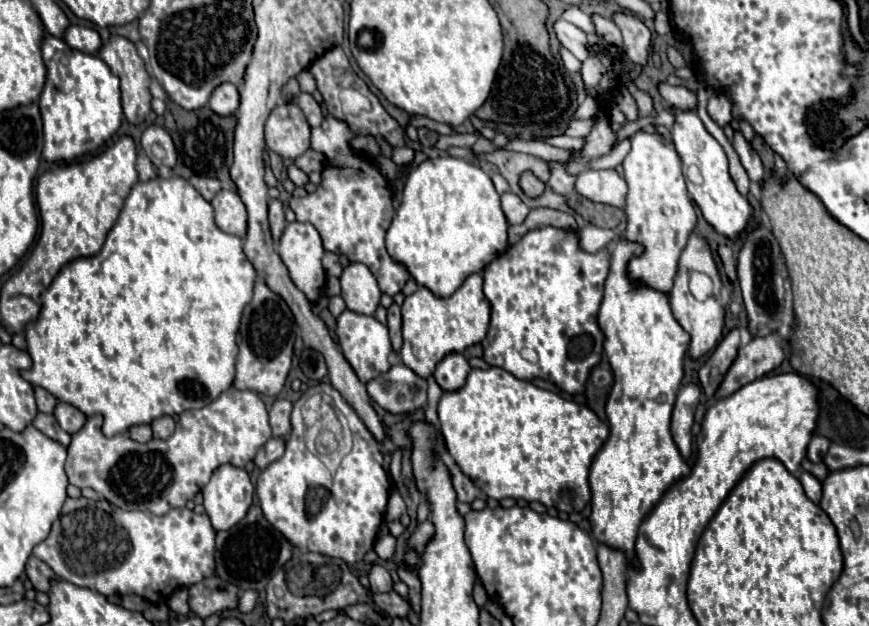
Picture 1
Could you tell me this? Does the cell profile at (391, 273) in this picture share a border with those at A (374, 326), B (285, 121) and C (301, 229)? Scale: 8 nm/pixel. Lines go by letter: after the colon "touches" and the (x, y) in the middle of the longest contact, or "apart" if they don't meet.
A: apart
B: touches (309, 137)
C: touches (316, 231)

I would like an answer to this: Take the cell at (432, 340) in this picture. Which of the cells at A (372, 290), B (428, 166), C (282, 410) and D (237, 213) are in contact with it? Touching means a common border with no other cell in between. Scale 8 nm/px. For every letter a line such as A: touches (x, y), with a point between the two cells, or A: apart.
A: apart
B: touches (454, 292)
C: apart
D: apart

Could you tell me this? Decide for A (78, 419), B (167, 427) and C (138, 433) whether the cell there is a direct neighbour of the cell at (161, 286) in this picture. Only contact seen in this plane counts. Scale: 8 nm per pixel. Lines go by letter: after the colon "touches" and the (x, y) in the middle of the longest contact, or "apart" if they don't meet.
A: touches (74, 407)
B: touches (161, 417)
C: touches (135, 425)

